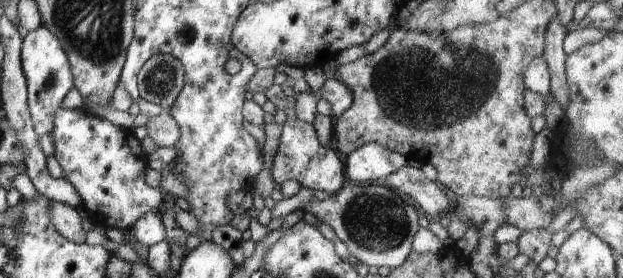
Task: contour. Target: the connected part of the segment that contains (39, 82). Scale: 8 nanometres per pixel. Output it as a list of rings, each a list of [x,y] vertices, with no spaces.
[[[41,25],[22,39],[22,70],[26,77],[28,106],[40,148],[46,156],[54,156],[52,131],[55,112],[61,107],[65,95],[74,87],[73,72],[61,42]]]

